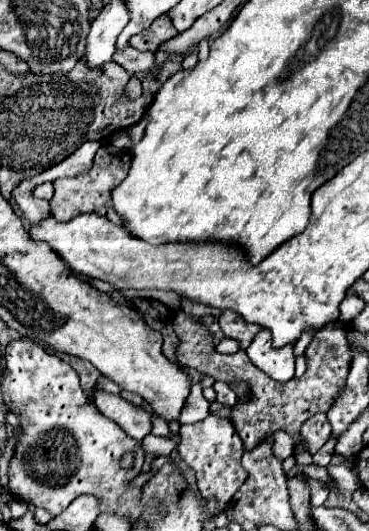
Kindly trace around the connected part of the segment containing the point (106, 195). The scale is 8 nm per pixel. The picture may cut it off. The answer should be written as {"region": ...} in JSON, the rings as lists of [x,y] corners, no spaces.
{"region":[[[111,143],[101,145],[101,149],[95,155],[93,169],[81,177],[67,177],[67,179],[57,179],[53,181],[55,185],[55,195],[51,199],[51,215],[57,221],[69,221],[77,215],[83,213],[97,213],[113,221],[115,225],[123,225],[123,217],[115,211],[113,201],[111,201],[111,191],[127,177],[131,169],[131,155],[129,151],[121,151],[113,147]]]}

